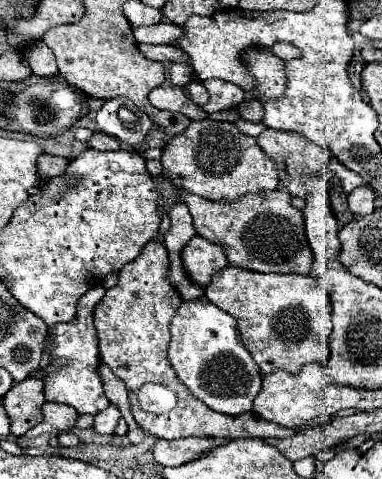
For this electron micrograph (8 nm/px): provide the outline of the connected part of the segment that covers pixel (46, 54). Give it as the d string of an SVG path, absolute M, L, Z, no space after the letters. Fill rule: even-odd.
M34 42L32 46L28 46L24 50L24 56L32 68L32 72L36 76L42 76L42 78L50 78L50 76L56 76L58 74L58 66L56 66L56 58L52 54L52 50L42 42Z

